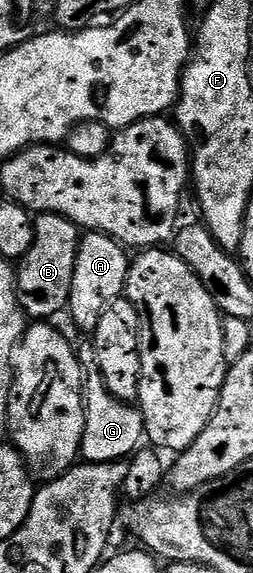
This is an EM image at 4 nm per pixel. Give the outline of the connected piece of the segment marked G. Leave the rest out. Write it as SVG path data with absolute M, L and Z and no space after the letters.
M95 365L84 373L84 432L80 459L86 463L119 463L141 450L145 442L144 416L133 404L123 403L102 381L102 373Z

